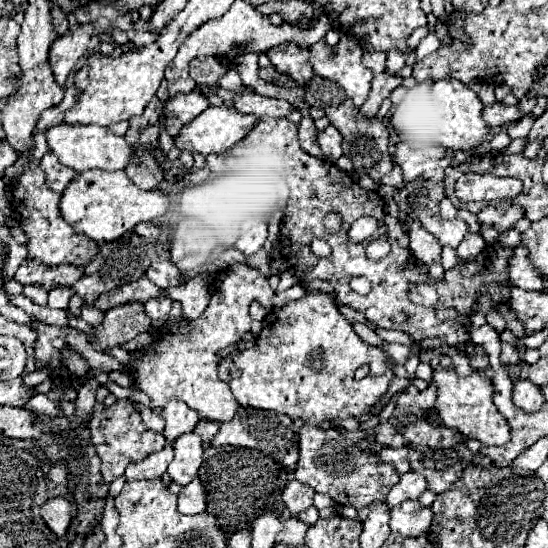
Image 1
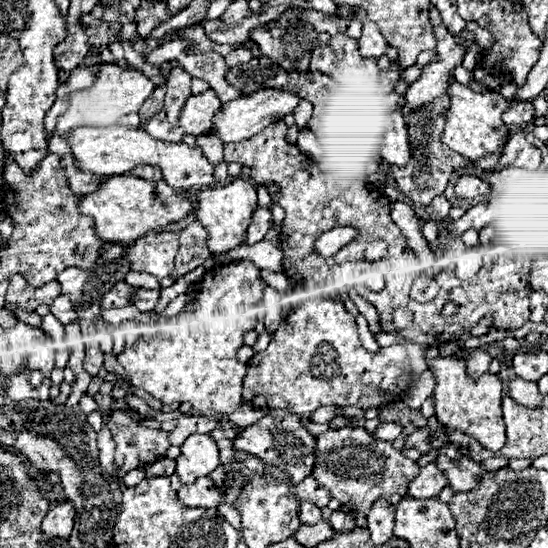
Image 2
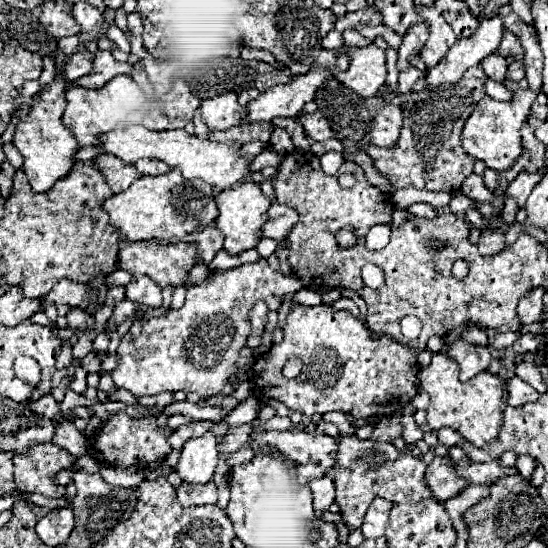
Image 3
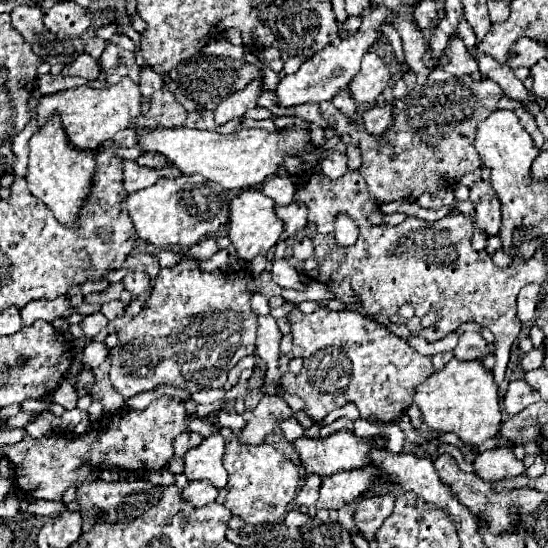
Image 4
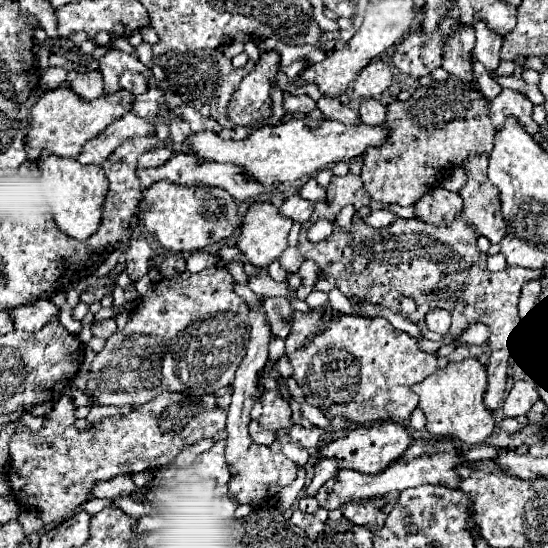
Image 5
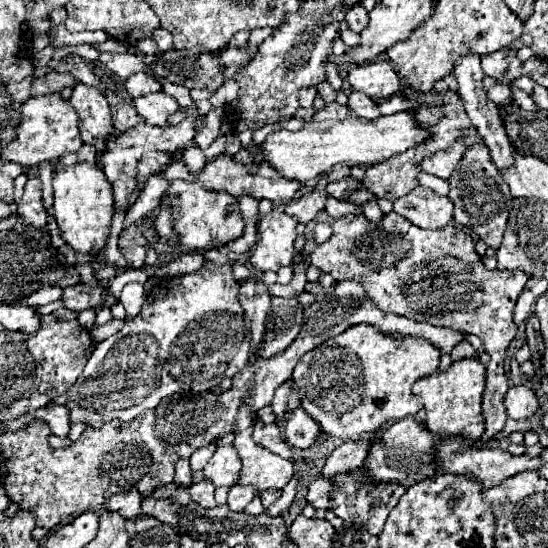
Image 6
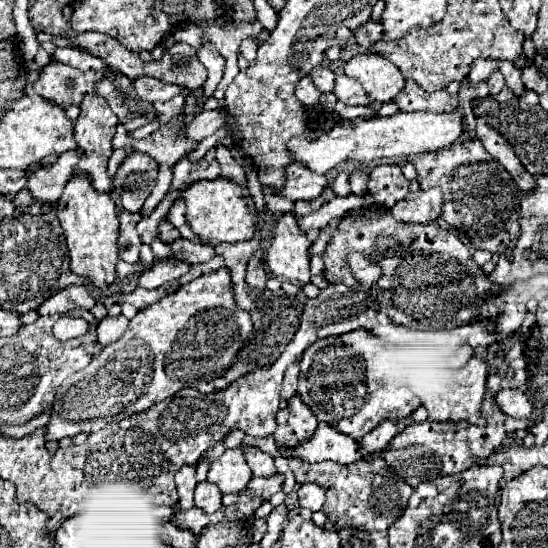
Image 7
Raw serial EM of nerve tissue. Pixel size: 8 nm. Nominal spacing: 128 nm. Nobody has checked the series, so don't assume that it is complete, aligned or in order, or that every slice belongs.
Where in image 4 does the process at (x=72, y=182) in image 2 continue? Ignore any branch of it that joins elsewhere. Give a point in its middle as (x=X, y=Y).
(x=135, y=177)

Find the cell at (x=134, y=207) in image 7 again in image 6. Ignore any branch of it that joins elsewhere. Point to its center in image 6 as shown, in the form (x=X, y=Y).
(x=151, y=163)

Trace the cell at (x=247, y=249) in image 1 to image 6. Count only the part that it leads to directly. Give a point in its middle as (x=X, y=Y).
(x=305, y=209)

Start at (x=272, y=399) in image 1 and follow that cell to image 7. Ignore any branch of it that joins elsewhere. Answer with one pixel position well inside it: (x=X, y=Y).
(x=354, y=382)

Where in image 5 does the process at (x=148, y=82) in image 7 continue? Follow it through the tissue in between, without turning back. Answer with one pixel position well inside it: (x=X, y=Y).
(x=133, y=82)

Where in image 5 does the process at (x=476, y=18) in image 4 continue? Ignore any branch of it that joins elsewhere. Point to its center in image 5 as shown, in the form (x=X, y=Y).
(x=488, y=46)

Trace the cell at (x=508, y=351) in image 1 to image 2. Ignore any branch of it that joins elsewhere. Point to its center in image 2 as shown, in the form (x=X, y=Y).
(x=532, y=366)

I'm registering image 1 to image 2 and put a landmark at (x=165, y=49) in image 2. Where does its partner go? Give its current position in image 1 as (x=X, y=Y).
(x=169, y=48)

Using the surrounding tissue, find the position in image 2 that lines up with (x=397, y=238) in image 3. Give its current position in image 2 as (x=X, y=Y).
(x=393, y=239)

